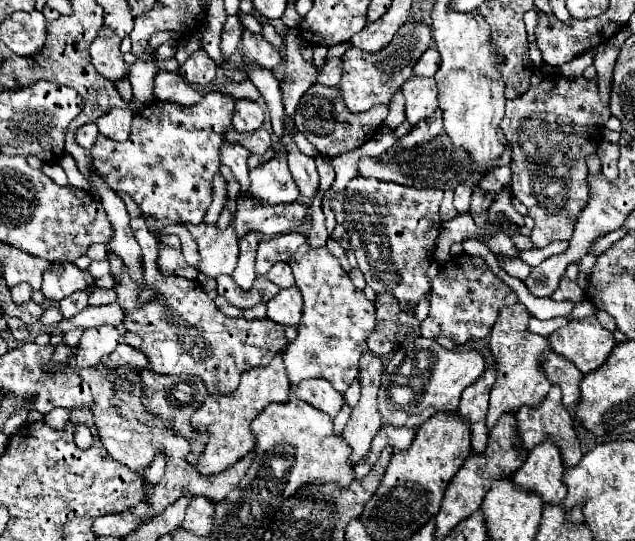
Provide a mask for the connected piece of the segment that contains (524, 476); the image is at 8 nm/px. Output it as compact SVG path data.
M546 440L528 454L524 466L512 478L516 484L520 484L520 488L528 488L528 492L540 492L540 496L544 496L544 504L562 504L566 498L562 474L564 466L560 450Z

